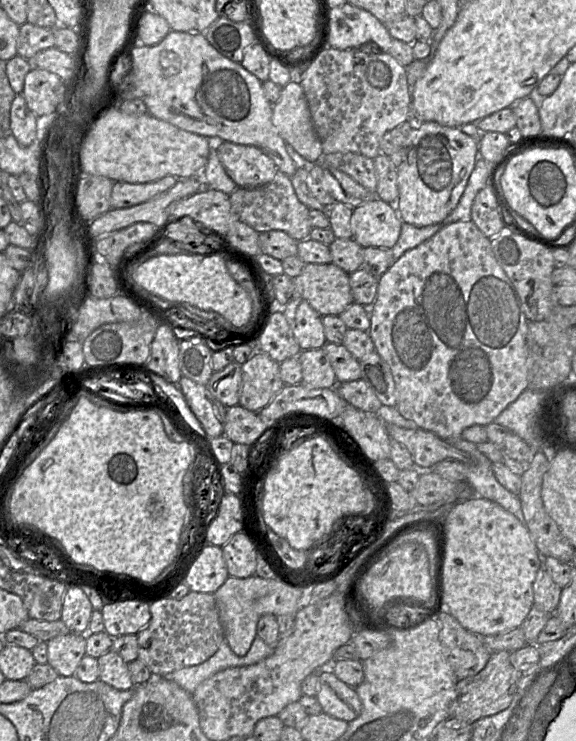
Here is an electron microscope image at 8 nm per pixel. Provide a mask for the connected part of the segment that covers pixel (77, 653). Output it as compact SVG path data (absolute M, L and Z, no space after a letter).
M86 634L59 635L46 644L48 664L59 676L73 676L80 661L86 655Z

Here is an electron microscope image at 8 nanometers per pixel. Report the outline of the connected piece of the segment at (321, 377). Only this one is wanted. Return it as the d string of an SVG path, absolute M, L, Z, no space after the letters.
M323 348L301 351L297 357L303 375L300 384L313 388L336 388L336 375Z

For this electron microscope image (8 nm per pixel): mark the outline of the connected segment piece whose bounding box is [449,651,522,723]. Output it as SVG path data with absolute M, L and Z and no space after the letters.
M508 651L492 653L485 667L477 674L458 680L457 697L449 708L449 718L473 723L481 718L491 716L506 709L513 700L522 672L515 669L510 662Z

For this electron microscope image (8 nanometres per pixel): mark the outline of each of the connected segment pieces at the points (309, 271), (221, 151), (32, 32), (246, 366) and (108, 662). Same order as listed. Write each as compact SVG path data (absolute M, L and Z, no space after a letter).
M307 263L301 274L292 278L296 295L304 298L321 316L340 315L354 300L351 292L349 274L333 263Z
M223 141L217 146L218 157L226 173L240 188L258 188L270 183L279 171L274 161L261 149L252 145Z
M28 22L19 26L18 55L32 59L40 51L54 46L54 29L39 27Z
M255 351L241 365L242 381L238 404L252 412L259 412L266 407L285 386L279 365L268 354Z
M113 649L102 654L98 659L99 680L119 690L135 687L129 672L129 663Z

